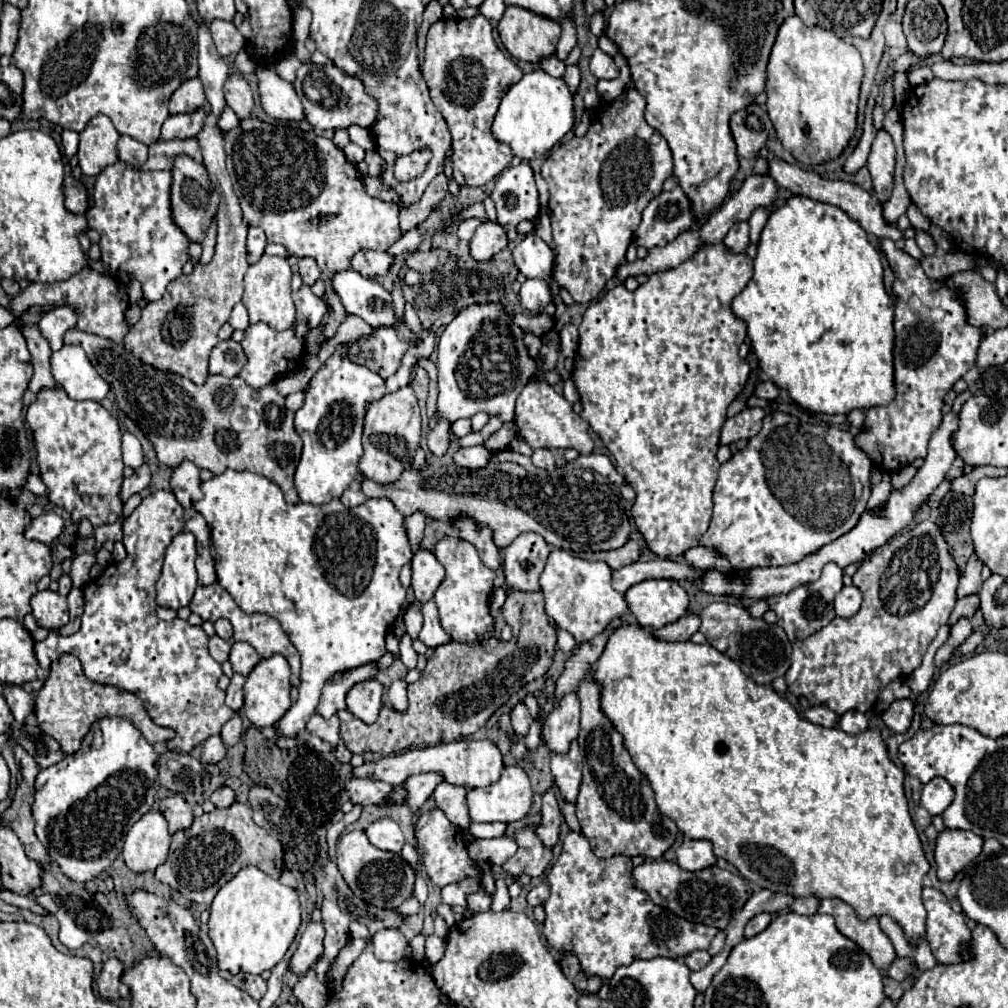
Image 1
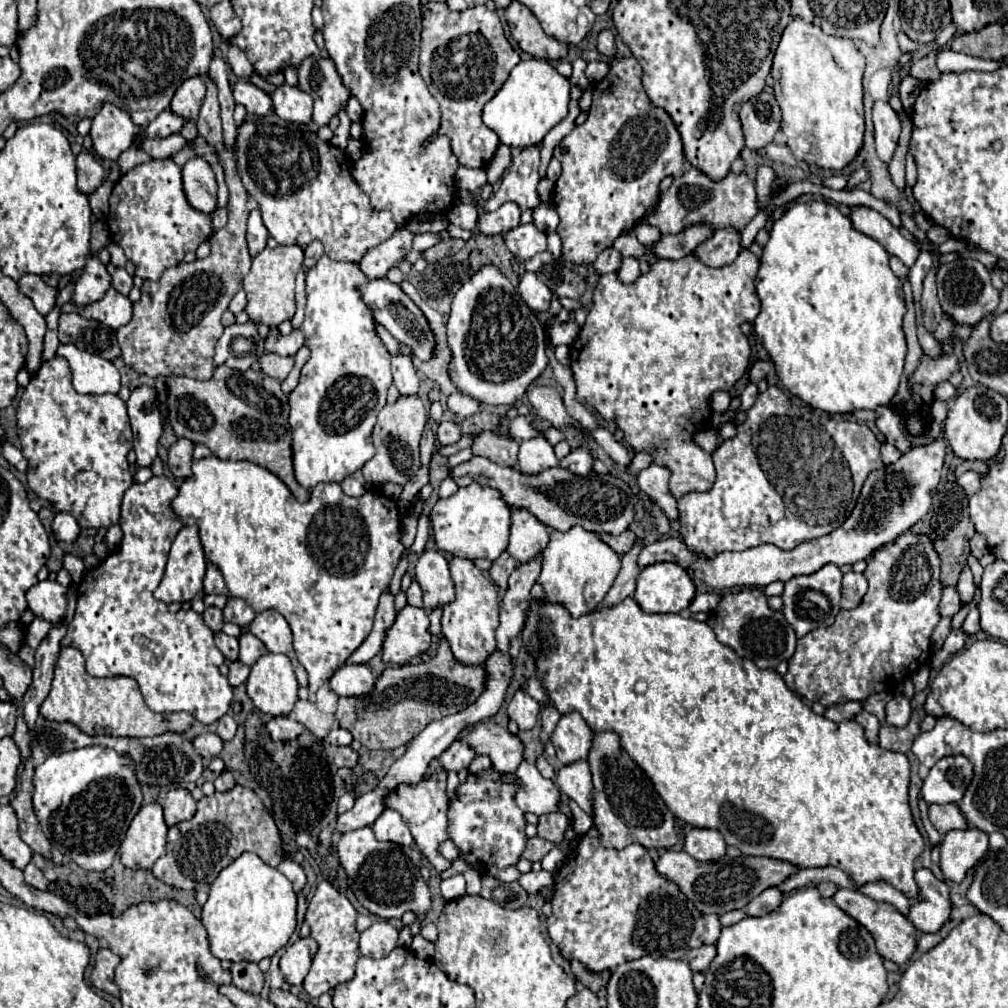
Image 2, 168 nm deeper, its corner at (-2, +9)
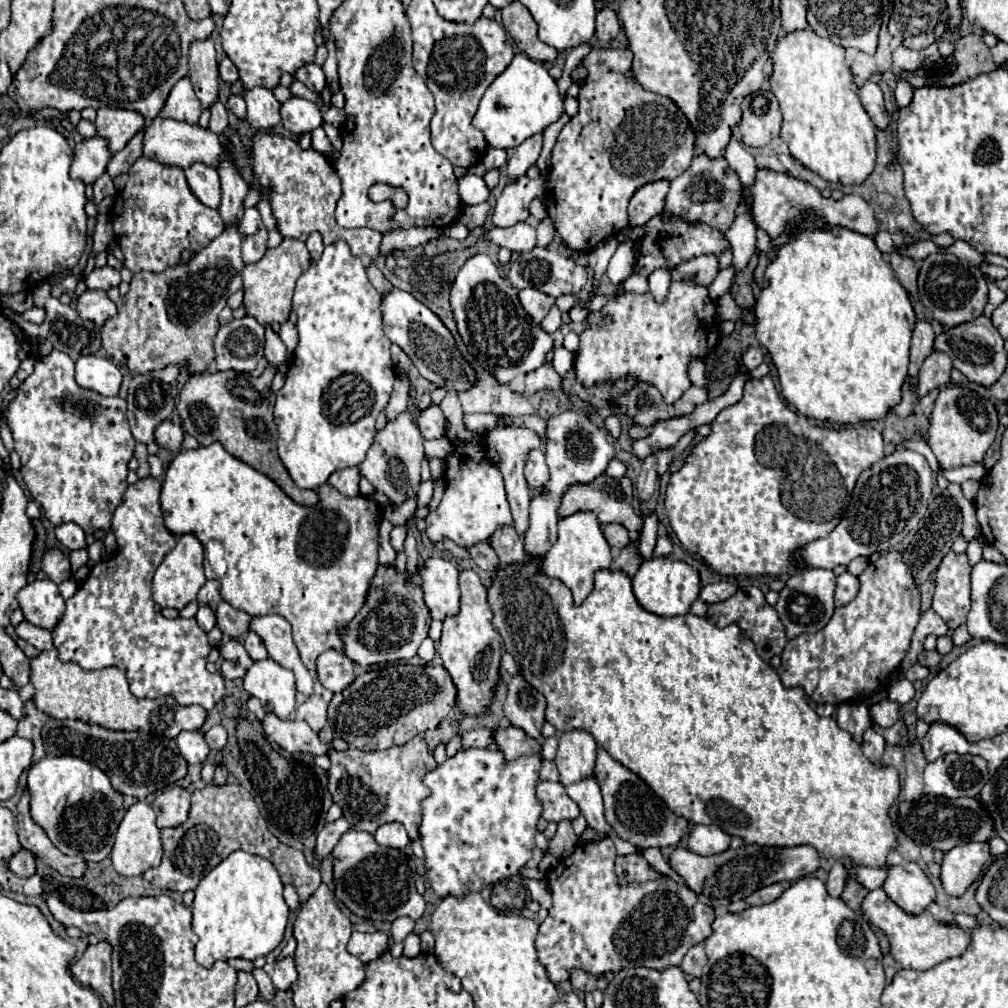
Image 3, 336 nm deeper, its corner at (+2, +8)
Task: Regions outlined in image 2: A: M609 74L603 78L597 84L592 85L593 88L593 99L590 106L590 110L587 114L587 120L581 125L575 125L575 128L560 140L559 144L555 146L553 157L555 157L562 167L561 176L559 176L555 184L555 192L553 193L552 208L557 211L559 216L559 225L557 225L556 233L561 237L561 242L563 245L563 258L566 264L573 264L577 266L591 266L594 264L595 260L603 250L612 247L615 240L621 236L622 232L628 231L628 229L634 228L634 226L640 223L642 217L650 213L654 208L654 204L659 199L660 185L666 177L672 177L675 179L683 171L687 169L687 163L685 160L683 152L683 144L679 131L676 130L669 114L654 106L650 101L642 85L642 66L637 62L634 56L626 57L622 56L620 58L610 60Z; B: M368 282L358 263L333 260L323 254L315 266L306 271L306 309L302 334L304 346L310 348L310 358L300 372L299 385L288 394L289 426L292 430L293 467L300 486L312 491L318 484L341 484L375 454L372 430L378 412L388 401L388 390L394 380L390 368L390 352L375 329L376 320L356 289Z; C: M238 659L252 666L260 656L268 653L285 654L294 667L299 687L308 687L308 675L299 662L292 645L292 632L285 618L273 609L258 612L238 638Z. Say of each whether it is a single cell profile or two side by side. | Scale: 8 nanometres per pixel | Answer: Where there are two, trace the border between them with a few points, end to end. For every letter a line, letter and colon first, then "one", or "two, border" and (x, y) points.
A: one
B: one
C: two, border (243, 630), (250, 631), (269, 652)

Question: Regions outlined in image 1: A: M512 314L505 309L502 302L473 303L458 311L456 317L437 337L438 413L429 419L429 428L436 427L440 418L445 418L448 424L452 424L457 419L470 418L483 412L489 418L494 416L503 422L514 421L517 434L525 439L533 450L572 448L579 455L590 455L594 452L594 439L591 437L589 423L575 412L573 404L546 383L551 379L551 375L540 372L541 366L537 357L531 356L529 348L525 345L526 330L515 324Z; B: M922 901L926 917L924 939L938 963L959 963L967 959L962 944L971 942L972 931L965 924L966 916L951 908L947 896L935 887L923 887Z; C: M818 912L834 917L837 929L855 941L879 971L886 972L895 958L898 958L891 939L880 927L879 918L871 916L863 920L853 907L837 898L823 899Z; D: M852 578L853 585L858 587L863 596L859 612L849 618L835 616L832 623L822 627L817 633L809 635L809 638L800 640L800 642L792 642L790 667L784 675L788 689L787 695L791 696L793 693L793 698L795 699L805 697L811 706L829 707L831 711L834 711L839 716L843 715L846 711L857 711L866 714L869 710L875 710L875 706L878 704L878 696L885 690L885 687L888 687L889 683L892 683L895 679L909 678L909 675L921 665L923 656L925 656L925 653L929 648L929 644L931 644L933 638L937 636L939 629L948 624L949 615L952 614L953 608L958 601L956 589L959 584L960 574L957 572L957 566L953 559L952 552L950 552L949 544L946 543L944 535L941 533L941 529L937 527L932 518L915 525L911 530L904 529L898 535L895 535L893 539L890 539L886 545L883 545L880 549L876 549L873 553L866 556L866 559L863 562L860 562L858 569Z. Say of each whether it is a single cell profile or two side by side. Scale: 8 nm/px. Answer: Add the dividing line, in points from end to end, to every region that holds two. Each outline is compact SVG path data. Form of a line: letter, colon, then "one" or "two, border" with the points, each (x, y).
A: two, border (545, 381), (539, 378), (532, 379), (520, 391), (515, 401), (514, 420)
B: one
C: one
D: one

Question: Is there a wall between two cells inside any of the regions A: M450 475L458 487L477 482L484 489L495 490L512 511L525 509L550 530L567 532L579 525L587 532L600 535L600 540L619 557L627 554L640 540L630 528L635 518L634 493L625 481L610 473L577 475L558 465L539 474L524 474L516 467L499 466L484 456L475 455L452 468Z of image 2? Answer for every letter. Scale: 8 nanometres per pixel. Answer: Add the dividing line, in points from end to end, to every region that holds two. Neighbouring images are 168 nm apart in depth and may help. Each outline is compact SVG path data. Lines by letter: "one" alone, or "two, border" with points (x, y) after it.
A: two, border (630, 528), (624, 529), (616, 535), (606, 532), (600, 535)

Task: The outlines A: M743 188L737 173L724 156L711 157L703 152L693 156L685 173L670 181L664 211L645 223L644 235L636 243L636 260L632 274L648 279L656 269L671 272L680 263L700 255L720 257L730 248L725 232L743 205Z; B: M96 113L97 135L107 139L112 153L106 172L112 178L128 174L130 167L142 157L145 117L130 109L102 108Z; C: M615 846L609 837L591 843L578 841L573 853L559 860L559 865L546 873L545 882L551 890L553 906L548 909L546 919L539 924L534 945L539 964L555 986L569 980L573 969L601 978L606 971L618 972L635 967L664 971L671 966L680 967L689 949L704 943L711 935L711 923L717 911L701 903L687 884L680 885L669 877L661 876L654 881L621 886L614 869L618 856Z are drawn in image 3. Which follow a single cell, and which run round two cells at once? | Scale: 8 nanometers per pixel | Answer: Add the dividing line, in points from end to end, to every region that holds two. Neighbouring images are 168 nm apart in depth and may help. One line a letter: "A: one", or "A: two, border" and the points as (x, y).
A: two, border (664, 211), (682, 216), (686, 220), (706, 222), (724, 232)
B: two, border (143, 131), (137, 132), (122, 148), (112, 154)
C: one

